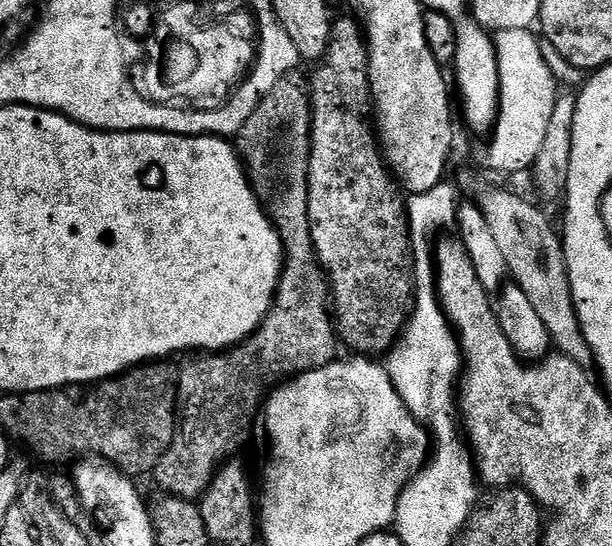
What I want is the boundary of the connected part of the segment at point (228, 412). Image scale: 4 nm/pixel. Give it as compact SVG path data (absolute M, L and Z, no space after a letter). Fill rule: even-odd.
M293 72L274 84L274 88L258 104L239 134L234 145L246 167L252 191L264 207L265 214L272 220L284 243L286 265L280 275L280 288L272 311L264 317L259 330L232 347L227 352L208 352L203 356L192 356L178 370L178 429L171 448L160 457L154 471L154 479L165 495L173 498L199 499L208 491L217 470L225 465L252 438L252 425L257 425L262 414L262 403L277 386L297 378L311 370L329 366L337 361L338 335L334 329L334 318L330 313L330 294L326 289L326 278L318 269L316 247L312 245L310 216L308 215L308 169L312 151L312 96L307 81Z

